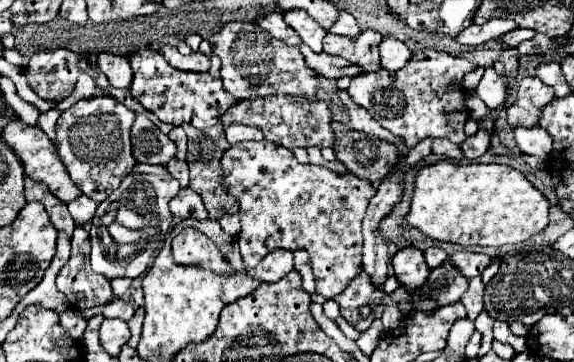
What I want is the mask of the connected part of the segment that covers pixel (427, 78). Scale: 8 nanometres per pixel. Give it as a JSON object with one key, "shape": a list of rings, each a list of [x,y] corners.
{"shape":[[[424,48],[410,58],[404,70],[390,72],[382,68],[378,72],[352,78],[348,94],[352,94],[352,100],[358,106],[366,108],[372,118],[380,122],[380,126],[402,138],[408,148],[414,148],[428,136],[462,144],[466,140],[464,124],[470,118],[464,104],[466,88],[462,86],[462,80],[476,68],[478,64],[472,60],[460,60],[446,52]]]}

